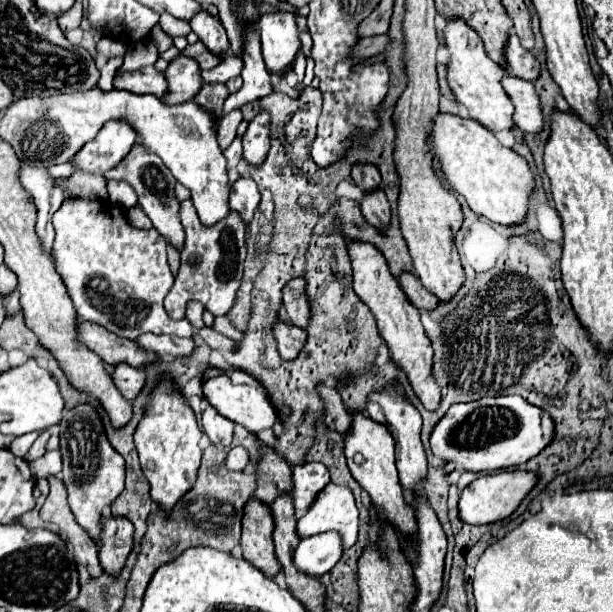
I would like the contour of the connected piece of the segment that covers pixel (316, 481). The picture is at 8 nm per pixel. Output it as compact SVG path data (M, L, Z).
M304 462L292 466L292 498L296 506L296 514L304 516L308 512L308 504L314 502L316 494L330 482L328 470L320 462Z

